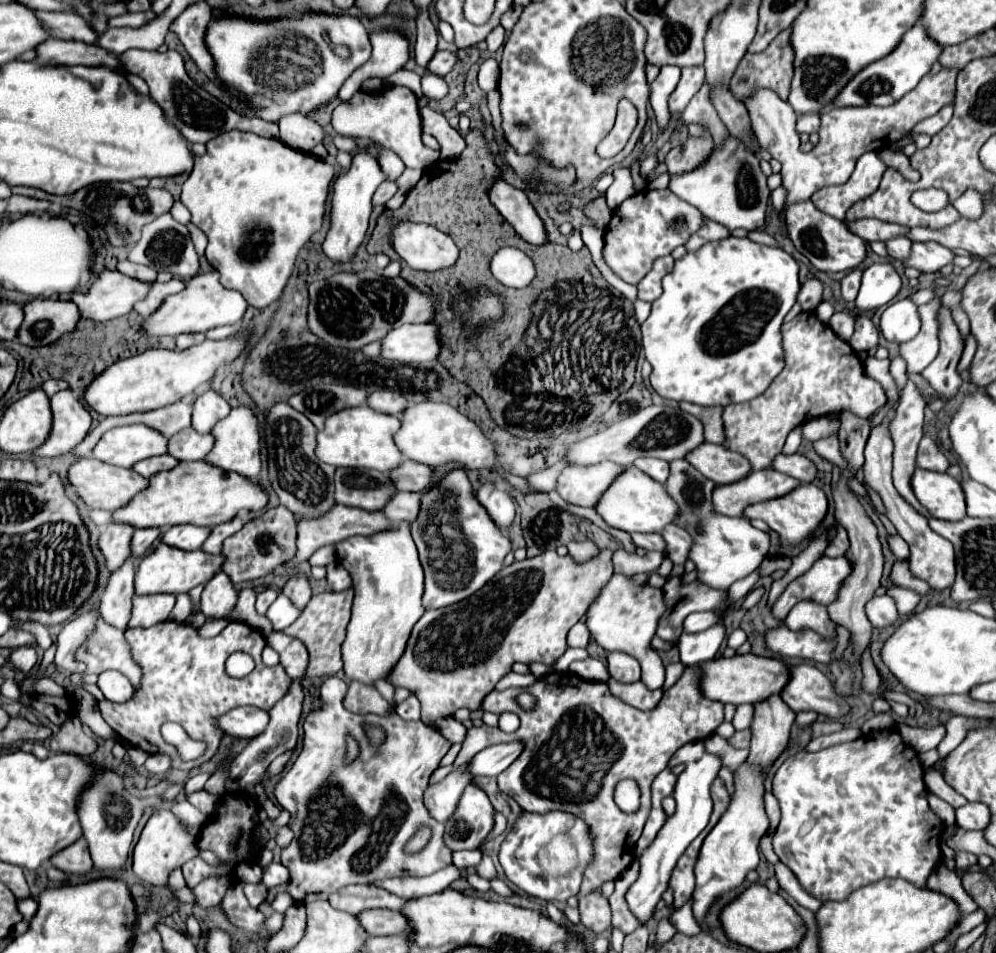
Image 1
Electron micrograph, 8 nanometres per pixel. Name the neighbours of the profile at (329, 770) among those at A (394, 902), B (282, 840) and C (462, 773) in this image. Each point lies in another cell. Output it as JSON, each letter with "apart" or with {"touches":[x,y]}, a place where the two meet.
{"A":{"touches":[347,885]},"B":{"touches":[292,838]},"C":{"touches":[428,809]}}

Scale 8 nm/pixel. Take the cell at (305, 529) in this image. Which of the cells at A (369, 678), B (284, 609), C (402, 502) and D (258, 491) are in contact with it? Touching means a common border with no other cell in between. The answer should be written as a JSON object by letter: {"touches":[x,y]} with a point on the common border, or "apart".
{"A":{"touches":[366,536]},"B":"apart","C":{"touches":[389,517]},"D":"apart"}

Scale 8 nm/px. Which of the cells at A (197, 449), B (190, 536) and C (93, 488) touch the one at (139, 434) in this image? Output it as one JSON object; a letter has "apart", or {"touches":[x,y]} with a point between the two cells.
{"A":{"touches":[167,444]},"B":"apart","C":{"touches":[110,463]}}

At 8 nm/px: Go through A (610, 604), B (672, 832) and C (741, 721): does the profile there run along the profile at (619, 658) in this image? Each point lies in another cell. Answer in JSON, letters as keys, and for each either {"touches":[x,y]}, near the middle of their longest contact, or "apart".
{"A":{"touches":[632,657]},"B":"apart","C":"apart"}

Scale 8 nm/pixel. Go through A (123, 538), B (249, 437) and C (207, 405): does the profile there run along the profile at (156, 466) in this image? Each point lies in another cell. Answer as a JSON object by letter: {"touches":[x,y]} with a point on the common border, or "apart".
{"A":"apart","B":"apart","C":"apart"}

